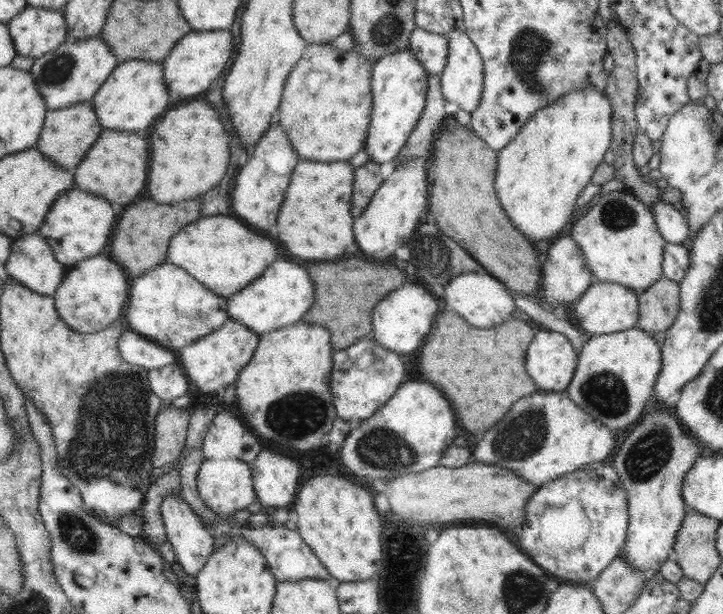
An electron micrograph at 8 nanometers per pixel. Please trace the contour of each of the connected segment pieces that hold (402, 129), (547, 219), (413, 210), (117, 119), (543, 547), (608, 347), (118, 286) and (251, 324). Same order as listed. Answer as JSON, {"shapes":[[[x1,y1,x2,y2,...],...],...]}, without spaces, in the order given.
{"shapes":[[[409,47,377,59,372,67,372,112,363,151,369,160,384,164,394,160,406,144,425,107,429,74]],[[585,86,585,88,581,88,580,90,573,90,572,92,566,93,554,104,537,110,518,131,518,134,502,150,497,151,498,160,494,186,498,200,511,220,511,223,531,242,548,240,548,238,556,238,556,236,563,234,562,230,568,224,568,220,570,220,570,216,572,216,572,212,574,212,576,207,578,195,582,192,582,189,591,183,596,167,604,161,604,154,606,154,606,150,608,150,611,143,613,118,613,108,609,98,605,94,606,92,604,90,597,90,595,86]],[[429,157,405,160,372,195,366,210,353,220,354,244,368,260,386,261,400,246,405,246,413,230,424,220,428,210]],[[134,59,116,65,105,84,92,97,91,105,104,129,142,133,150,130,168,110,168,100,161,60]],[[611,466,578,469,544,483,531,496,525,506,526,520,518,530,521,548,540,568,561,582,586,586,622,553,629,526,627,494,619,474]],[[638,326,592,335,587,337,577,356,572,382,564,392,574,405,610,430,624,430,640,418,646,401,652,398,661,366,661,347,652,333]],[[105,251,71,266,52,297,66,326,76,332,91,334,121,320,128,300,129,283,130,278,123,268]],[[276,260,248,286,227,298,227,313,232,320,262,335,296,324,308,312,314,299,315,286,308,272,288,260]]]}

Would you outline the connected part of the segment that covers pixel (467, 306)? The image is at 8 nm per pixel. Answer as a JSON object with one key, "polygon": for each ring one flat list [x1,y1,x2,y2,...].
{"polygon":[[464,273,455,276,444,287,444,300,458,312,468,324,476,328,492,328,506,319,510,319,512,312,518,309,512,299,512,293,507,286,489,273]]}

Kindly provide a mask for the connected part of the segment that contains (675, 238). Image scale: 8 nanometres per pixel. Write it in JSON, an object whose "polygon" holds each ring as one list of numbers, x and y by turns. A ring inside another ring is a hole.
{"polygon":[[662,201,654,203,650,209,656,226,666,243,685,244,689,242,693,234,687,220,678,209]]}

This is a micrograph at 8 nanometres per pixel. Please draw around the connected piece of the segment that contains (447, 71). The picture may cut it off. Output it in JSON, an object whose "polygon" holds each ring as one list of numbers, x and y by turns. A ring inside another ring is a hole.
{"polygon":[[452,30,452,33,446,35,446,39,448,39,447,63,440,74,442,94,445,100,458,104,462,110,472,114,480,104,484,86,483,57,463,30]]}

